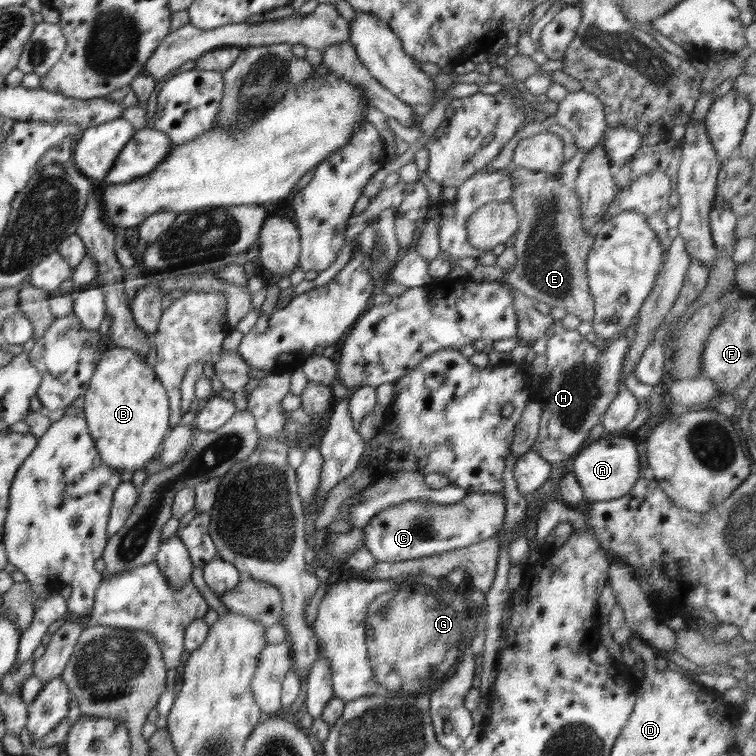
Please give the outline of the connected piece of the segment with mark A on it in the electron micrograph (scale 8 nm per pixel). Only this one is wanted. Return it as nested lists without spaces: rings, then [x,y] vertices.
[[[602,437],[582,449],[572,458],[571,472],[583,489],[585,502],[614,500],[624,496],[640,478],[640,462],[634,440],[628,438]]]

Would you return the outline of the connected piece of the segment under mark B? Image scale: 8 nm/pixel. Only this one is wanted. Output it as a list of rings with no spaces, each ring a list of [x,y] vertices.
[[[112,345],[102,354],[84,393],[88,432],[102,462],[112,468],[141,470],[156,456],[169,431],[169,400],[149,357]]]

